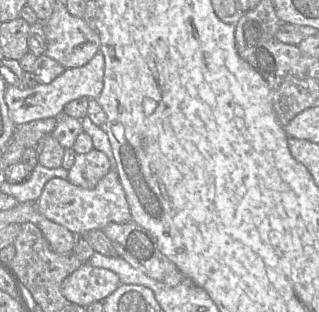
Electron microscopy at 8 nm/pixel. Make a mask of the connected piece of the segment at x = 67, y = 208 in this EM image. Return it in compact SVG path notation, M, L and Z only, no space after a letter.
M111 169L93 189L73 185L68 179L50 179L38 199L38 213L75 235L102 230L110 223L127 223L132 219L125 191L115 169Z

